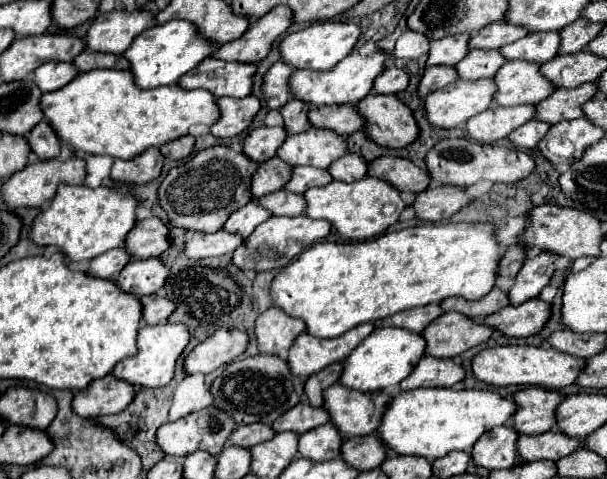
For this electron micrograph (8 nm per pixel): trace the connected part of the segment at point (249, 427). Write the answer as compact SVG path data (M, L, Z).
M255 422L255 424L245 424L245 426L239 426L235 428L235 432L231 434L231 444L235 446L243 446L243 448L253 448L255 444L261 444L261 442L267 442L275 436L275 430L269 426L269 424L261 424L261 422Z

